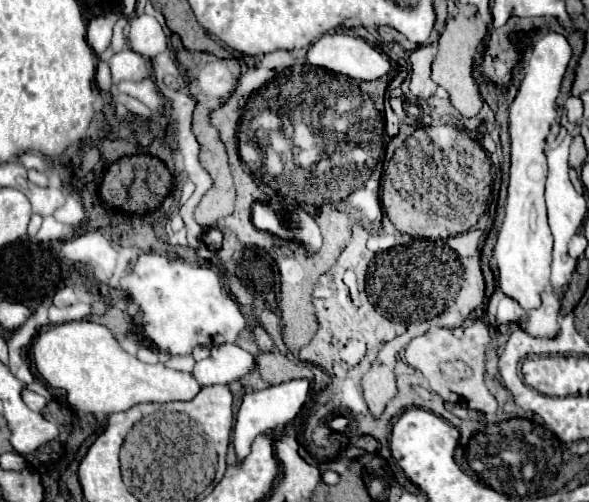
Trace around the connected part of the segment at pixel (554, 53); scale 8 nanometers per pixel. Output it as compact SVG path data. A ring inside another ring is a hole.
M557 33L543 35L533 45L533 51L527 57L525 77L521 81L517 97L509 107L511 109L509 197L493 257L497 259L501 291L513 301L517 301L525 311L531 311L541 305L541 293L549 285L553 237L547 225L547 211L543 197L545 177L547 177L547 159L543 147L545 147L545 137L549 135L551 121L557 117L555 99L559 95L561 79L565 75L569 59L571 59L571 47L563 35Z

